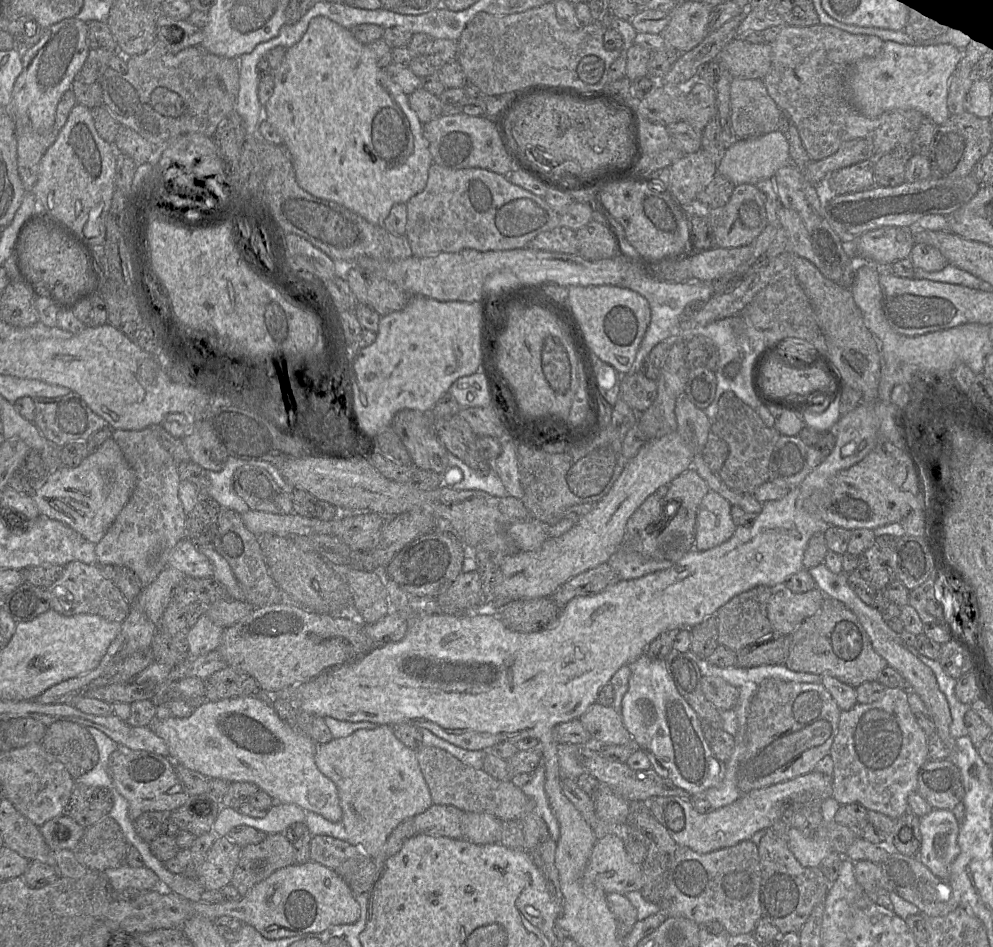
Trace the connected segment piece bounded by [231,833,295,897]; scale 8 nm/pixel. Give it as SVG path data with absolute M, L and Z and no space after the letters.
M282 833L267 834L262 842L241 847L231 883L242 897L258 882L294 863L292 843Z

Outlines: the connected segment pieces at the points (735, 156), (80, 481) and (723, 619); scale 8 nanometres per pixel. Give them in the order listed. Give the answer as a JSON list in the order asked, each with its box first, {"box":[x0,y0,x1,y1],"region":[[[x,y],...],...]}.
[{"box":[718,129,791,186],"region":[[[780,129],[762,136],[733,142],[726,148],[724,156],[718,164],[718,174],[729,180],[734,186],[756,185],[762,180],[772,180],[779,169],[791,163],[789,144]]]},{"box":[33,437,136,544],"region":[[[110,437],[77,467],[60,466],[38,484],[33,499],[40,515],[58,520],[97,544],[129,501],[136,475],[115,440]]]},{"box":[715,585,774,652],"region":[[[765,585],[756,586],[731,598],[715,613],[718,621],[718,644],[735,652],[754,644],[773,633],[767,617],[767,605],[774,589]]]}]

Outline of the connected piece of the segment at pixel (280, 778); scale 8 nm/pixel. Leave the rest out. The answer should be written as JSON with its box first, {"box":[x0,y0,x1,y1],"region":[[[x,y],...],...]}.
{"box":[149,695,343,822],"region":[[[260,695],[205,701],[194,708],[187,718],[155,719],[149,728],[168,746],[169,757],[176,763],[210,778],[228,782],[252,782],[267,792],[277,803],[296,804],[305,811],[315,812],[331,822],[341,822],[343,811],[335,783],[326,777],[315,763],[316,743],[303,733],[284,723],[273,706]]]}

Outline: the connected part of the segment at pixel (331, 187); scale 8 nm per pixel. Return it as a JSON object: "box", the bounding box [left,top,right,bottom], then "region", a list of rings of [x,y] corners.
{"box":[263,16,433,226],"region":[[[324,16],[314,17],[299,42],[286,49],[279,68],[273,73],[274,88],[267,104],[263,107],[263,119],[266,119],[279,134],[282,145],[288,151],[298,185],[309,194],[327,201],[337,203],[360,215],[369,223],[383,226],[392,206],[406,204],[413,196],[422,192],[427,184],[428,171],[433,163],[428,142],[423,135],[423,125],[416,113],[411,109],[408,96],[399,85],[395,84],[377,66],[373,53],[368,45],[361,44],[346,29]]]}

